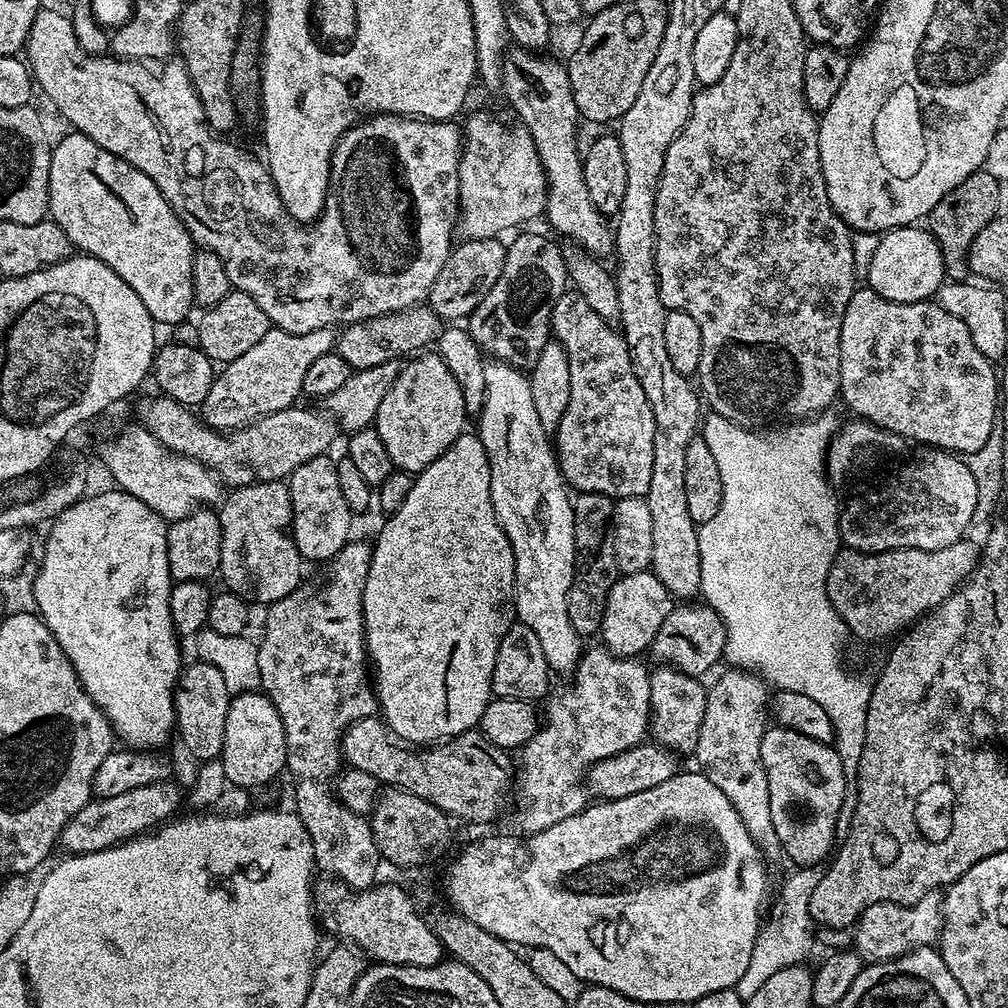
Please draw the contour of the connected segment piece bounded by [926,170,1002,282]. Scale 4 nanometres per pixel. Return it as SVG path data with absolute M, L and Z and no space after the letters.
M986 170L975 172L970 174L970 178L966 178L966 182L947 192L942 202L938 202L938 206L934 206L934 210L926 218L926 227L942 250L944 270L949 281L960 282L969 275L968 251L974 238L978 238L982 226L1001 215L1000 191L1002 185L998 178L994 178L994 174Z

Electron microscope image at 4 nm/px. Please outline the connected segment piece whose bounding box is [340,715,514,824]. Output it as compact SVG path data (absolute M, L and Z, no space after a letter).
M379 715L367 716L356 720L344 732L340 740L342 760L347 767L366 770L366 774L374 774L381 785L392 785L409 791L424 798L426 802L444 812L445 815L457 820L469 820L472 824L488 824L504 808L504 799L509 799L510 789L514 784L514 760L507 751L499 748L484 737L479 730L464 732L461 736L454 736L451 740L431 746L409 746L396 739Z

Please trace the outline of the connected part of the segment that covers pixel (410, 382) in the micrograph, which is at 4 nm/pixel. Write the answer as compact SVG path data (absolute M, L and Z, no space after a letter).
M416 354L401 367L394 386L390 386L374 421L376 433L386 445L393 465L399 471L419 474L430 466L459 436L465 435L464 419L469 419L462 398L462 386L454 382L450 366L438 354Z

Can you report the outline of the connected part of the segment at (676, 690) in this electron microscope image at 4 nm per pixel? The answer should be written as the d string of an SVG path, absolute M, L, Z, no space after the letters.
M660 666L650 674L650 732L661 746L682 755L693 753L706 712L707 687L697 677L686 675L671 666Z

